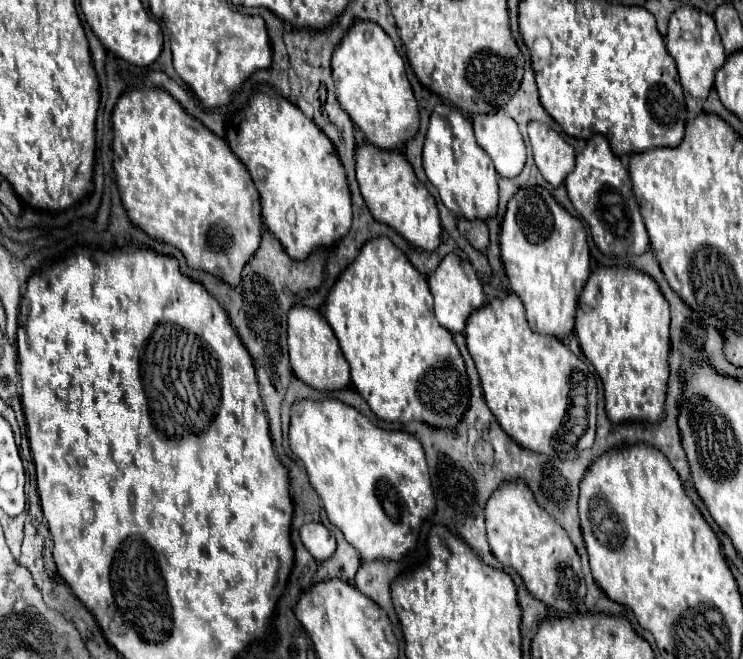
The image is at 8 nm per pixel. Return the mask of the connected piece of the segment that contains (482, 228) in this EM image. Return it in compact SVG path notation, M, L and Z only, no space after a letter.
M459 218L459 232L471 242L471 246L479 252L487 252L489 248L489 230L485 222L469 222Z

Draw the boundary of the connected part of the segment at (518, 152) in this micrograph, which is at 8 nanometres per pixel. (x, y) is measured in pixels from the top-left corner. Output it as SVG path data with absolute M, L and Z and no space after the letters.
M477 114L473 118L477 144L491 156L499 176L515 178L525 166L525 142L517 122L505 114Z

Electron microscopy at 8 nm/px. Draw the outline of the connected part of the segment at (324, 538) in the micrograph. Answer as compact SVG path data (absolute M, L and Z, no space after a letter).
M309 522L301 528L301 540L317 562L325 562L335 552L335 536L321 524Z

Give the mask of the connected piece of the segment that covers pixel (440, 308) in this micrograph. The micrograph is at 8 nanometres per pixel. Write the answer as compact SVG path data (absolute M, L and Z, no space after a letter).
M447 254L437 270L429 276L429 288L435 300L435 318L443 328L447 328L451 334L461 334L465 330L465 322L471 316L473 310L483 306L483 286L477 278L477 272L473 270L469 260L461 260L455 254Z

